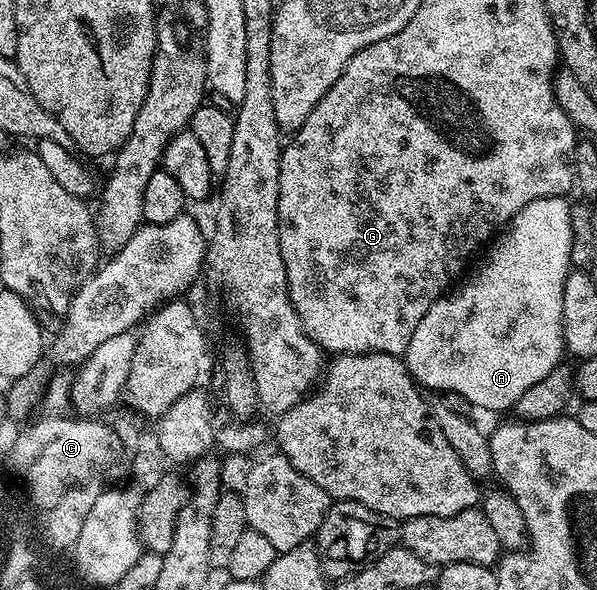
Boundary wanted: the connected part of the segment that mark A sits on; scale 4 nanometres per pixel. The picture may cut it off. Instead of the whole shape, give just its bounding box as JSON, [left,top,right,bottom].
[406,197,572,410]

